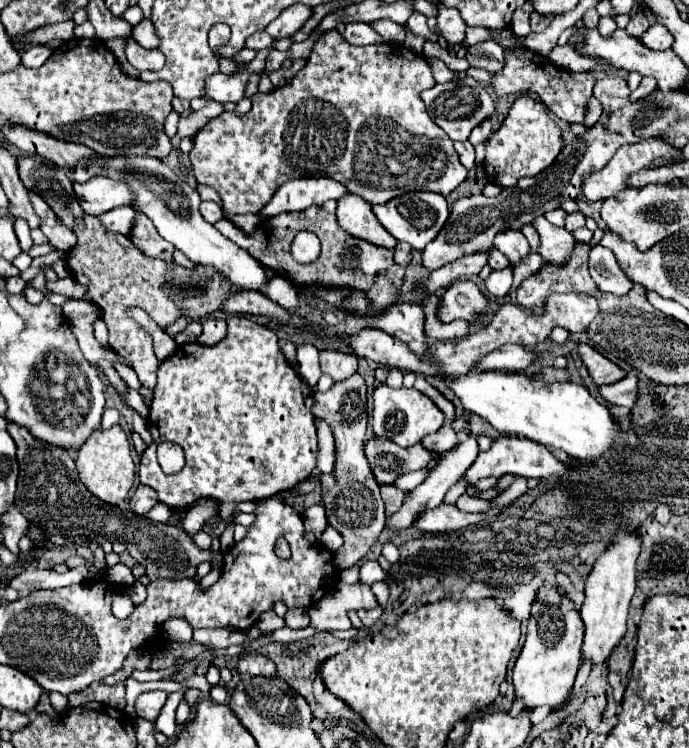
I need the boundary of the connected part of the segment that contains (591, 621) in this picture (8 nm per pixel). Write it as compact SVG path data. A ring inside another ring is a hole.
M620 531L612 545L604 555L598 557L594 563L594 569L590 571L586 579L586 599L580 609L582 621L586 625L584 633L584 645L582 645L582 657L588 659L592 665L602 665L608 661L612 651L618 647L618 643L624 639L626 633L626 617L630 599L636 589L636 557L640 553L640 539L634 531Z

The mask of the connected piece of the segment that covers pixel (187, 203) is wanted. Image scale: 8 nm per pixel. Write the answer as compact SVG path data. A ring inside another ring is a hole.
M124 155L110 157L110 159L102 157L100 167L96 163L92 163L90 167L76 167L74 181L86 183L92 175L106 175L106 177L120 179L120 181L124 179L132 187L132 191L136 193L134 209L144 211L150 217L150 221L154 221L154 227L158 229L158 233L166 241L170 241L176 249L180 249L190 261L194 261L198 265L214 267L236 289L258 291L258 293L270 297L274 303L278 303L284 309L298 307L298 293L292 287L292 283L286 281L284 277L278 277L278 275L266 279L266 269L246 249L240 249L228 237L218 233L218 229L214 225L204 221L204 217L198 211L198 205L200 205L198 191L190 183L182 181L162 159L124 157Z

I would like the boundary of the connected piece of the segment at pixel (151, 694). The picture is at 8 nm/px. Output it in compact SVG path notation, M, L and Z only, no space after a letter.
M148 691L148 693L142 693L138 699L136 699L136 713L146 719L146 721L156 721L164 703L166 703L166 693L164 691Z

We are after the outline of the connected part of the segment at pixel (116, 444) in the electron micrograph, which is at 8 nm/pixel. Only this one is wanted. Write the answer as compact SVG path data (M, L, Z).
M114 425L110 429L96 429L80 447L76 457L76 469L78 469L80 481L88 487L92 495L96 495L106 503L118 505L126 501L134 485L134 461L130 451L132 451L132 445L120 425Z

